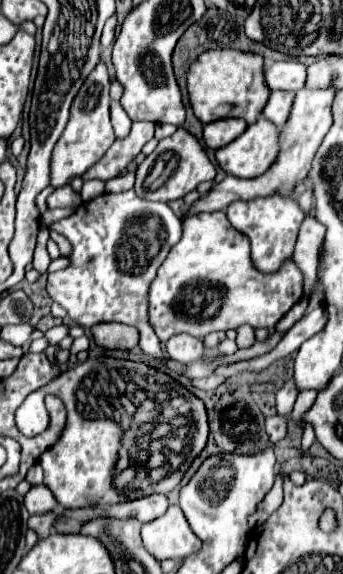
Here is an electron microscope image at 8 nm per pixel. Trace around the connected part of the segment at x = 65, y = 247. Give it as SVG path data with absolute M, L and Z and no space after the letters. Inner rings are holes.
M49 230L50 238L52 238L58 245L62 257L68 257L72 250L71 244L68 240L59 233Z

